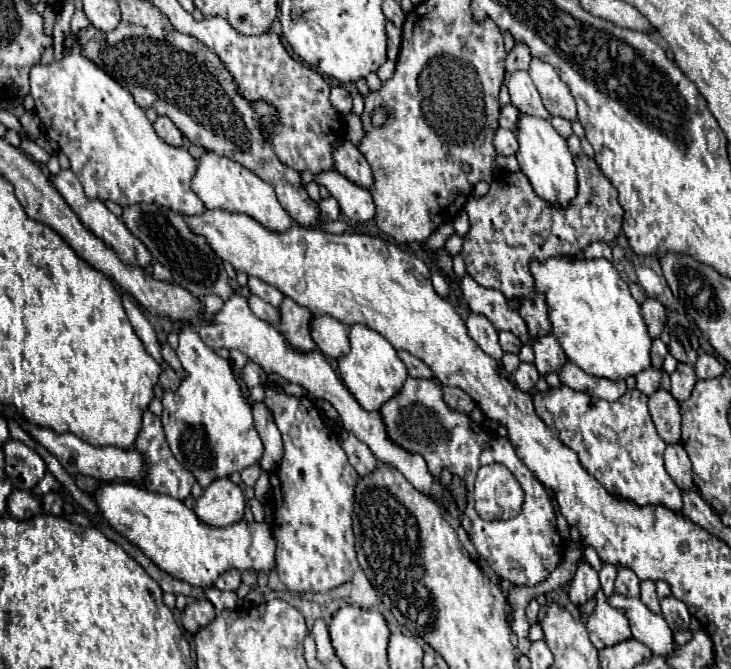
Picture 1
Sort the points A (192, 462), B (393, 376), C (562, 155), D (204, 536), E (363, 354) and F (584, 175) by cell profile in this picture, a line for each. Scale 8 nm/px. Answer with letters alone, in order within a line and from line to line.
A
B E
C
D
F

